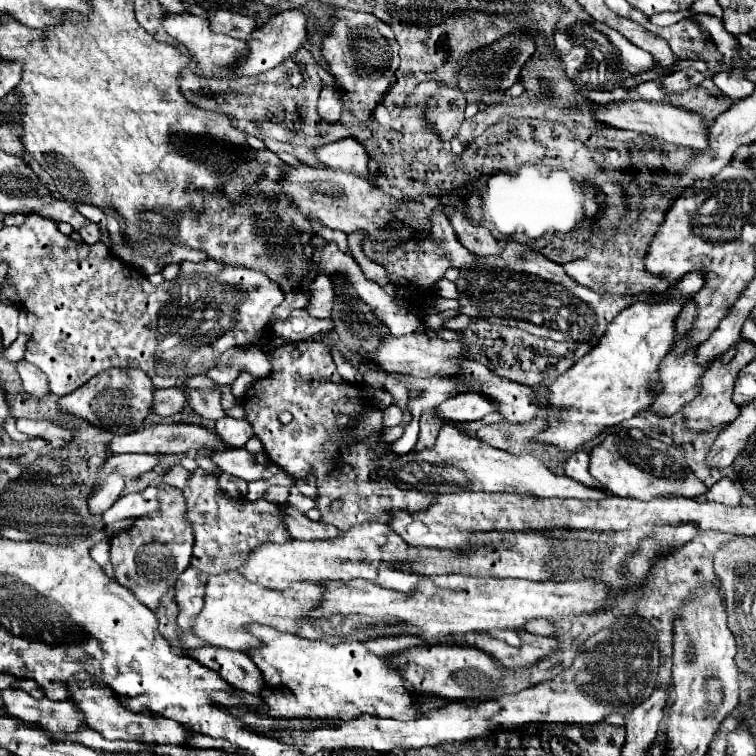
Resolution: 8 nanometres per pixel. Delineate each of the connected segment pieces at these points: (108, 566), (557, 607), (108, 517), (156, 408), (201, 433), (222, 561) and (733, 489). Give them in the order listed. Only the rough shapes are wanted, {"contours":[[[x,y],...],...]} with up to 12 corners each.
{"contours":[[[105,539],[91,548],[90,555],[110,577],[109,540]],[[430,575],[404,595],[324,581],[294,635],[338,643],[590,615],[598,581]],[[148,487],[118,499],[102,517],[106,523],[158,511],[158,489]],[[180,387],[156,389],[152,411],[160,417],[182,413]],[[170,423],[116,435],[110,453],[228,449],[210,429]],[[174,465],[186,497],[190,567],[176,581],[190,631],[210,575],[237,570],[264,541],[290,539],[266,499],[228,499],[216,475]],[[722,479],[699,501],[736,507],[742,499],[740,483]]]}

